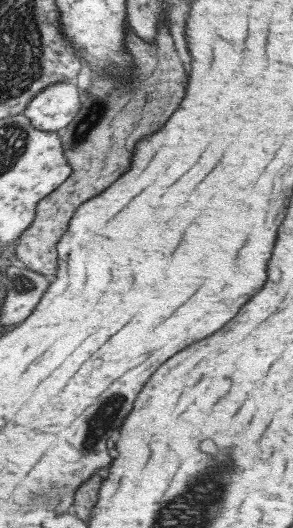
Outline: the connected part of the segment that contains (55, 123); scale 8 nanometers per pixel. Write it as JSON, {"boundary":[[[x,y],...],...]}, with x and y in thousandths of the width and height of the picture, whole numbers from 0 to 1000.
{"boundary":[[[249,153],[181,157],[133,172],[75,210],[130,248],[198,248],[273,206],[270,170]]]}

